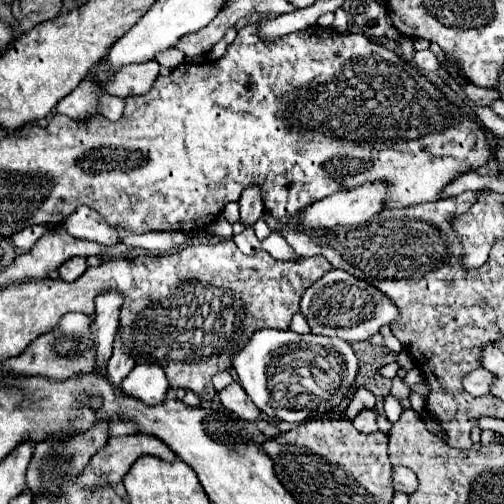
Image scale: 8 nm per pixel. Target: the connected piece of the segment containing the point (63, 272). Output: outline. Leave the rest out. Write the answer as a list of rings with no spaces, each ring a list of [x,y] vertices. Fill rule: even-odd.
[[[77,256],[77,258],[71,258],[65,264],[61,264],[61,268],[57,272],[59,272],[59,278],[69,282],[69,280],[77,280],[85,270],[87,270],[87,260]]]

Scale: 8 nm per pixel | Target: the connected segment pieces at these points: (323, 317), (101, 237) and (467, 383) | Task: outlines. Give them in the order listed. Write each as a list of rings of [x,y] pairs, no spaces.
[[[333,268],[307,288],[301,300],[301,314],[305,316],[313,334],[335,336],[353,344],[359,340],[369,340],[381,326],[391,324],[397,318],[397,308],[387,296],[365,280],[357,280],[355,276]]]
[[[77,208],[69,220],[65,220],[63,228],[79,240],[93,240],[99,244],[117,244],[119,236],[115,232],[113,226],[109,226],[103,216],[99,216],[97,212],[93,212],[91,208]]]
[[[477,368],[469,372],[463,380],[463,388],[473,396],[485,396],[489,394],[489,386],[493,384],[493,374],[485,368]]]

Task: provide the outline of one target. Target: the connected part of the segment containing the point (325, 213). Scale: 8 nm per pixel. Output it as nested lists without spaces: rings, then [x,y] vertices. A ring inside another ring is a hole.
[[[375,180],[375,182],[365,182],[353,190],[341,190],[341,192],[335,192],[331,196],[327,196],[325,200],[319,200],[317,204],[311,204],[309,208],[305,208],[301,212],[301,224],[305,228],[333,228],[337,224],[363,224],[367,222],[369,218],[373,218],[377,212],[383,210],[383,204],[385,204],[385,198],[387,198],[387,192],[389,192],[389,182],[385,180]]]

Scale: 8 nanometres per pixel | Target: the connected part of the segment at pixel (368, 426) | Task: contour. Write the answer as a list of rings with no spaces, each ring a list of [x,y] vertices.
[[[363,410],[357,414],[357,418],[353,420],[353,426],[361,432],[361,434],[373,434],[377,432],[377,412],[375,410]]]

